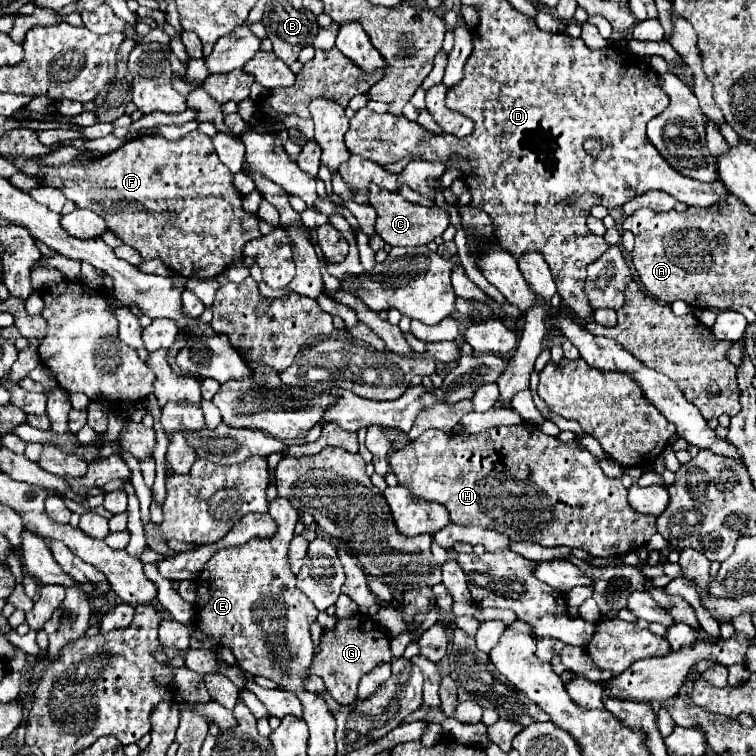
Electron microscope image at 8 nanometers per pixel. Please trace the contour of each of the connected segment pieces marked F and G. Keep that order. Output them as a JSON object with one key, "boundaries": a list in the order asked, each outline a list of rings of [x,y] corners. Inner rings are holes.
{"boundaries":[[[[191,131],[179,141],[167,141],[159,135],[143,135],[125,141],[117,151],[97,157],[85,165],[65,163],[61,167],[43,167],[31,159],[15,161],[15,165],[31,177],[39,177],[43,185],[59,187],[77,207],[91,209],[105,219],[109,229],[127,245],[137,249],[141,257],[161,259],[169,269],[187,279],[211,279],[221,275],[229,263],[243,259],[243,247],[251,239],[263,237],[259,219],[241,205],[243,197],[233,185],[233,173],[219,161],[207,135]]],[[[357,615],[351,619],[339,619],[333,629],[323,633],[319,653],[315,655],[309,673],[323,677],[331,697],[337,703],[347,705],[347,703],[353,703],[353,699],[357,697],[359,679],[383,661],[385,663],[391,661],[389,639],[385,637],[385,633],[379,629],[379,625],[373,619],[369,617],[365,619],[363,615]]]]}

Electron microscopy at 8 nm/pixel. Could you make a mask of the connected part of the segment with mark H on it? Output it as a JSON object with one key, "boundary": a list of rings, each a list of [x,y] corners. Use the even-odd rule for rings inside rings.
{"boundary":[[[521,423],[521,425],[511,425],[511,427],[503,427],[501,425],[501,427],[493,427],[493,429],[477,433],[477,435],[469,435],[469,433],[453,435],[453,433],[443,433],[443,431],[437,431],[437,429],[429,429],[419,439],[415,439],[413,445],[409,445],[405,449],[399,449],[399,451],[393,451],[391,457],[389,457],[389,463],[391,463],[391,469],[397,475],[401,485],[409,487],[421,499],[437,501],[437,503],[445,505],[449,509],[449,515],[451,515],[453,523],[495,529],[495,531],[507,535],[511,541],[535,541],[535,537],[539,535],[539,543],[545,545],[545,547],[567,545],[567,547],[585,549],[594,557],[619,557],[625,555],[627,551],[633,551],[633,549],[645,545],[651,539],[651,535],[657,531],[655,529],[655,517],[653,515],[645,515],[645,513],[637,513],[635,509],[631,509],[631,505],[627,503],[627,489],[621,485],[621,479],[607,477],[603,473],[603,469],[599,467],[599,461],[597,461],[597,457],[593,453],[589,453],[587,449],[579,447],[577,441],[563,443],[559,437],[545,435],[537,425],[531,425],[531,423]]]}

